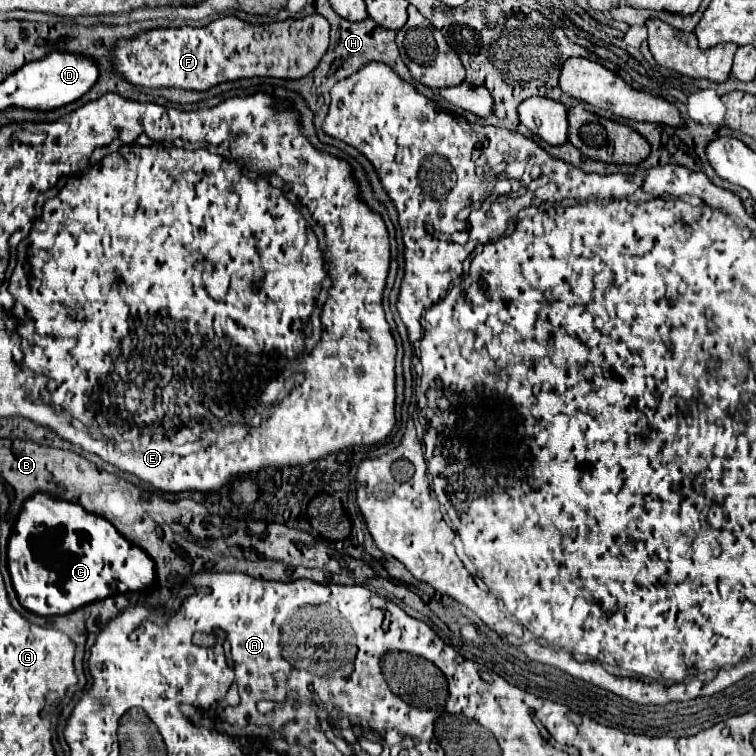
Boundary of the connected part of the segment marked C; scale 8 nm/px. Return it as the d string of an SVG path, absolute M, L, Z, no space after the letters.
M44 493L30 497L18 515L8 541L8 571L20 605L44 617L66 615L116 593L148 593L156 589L154 561L140 547L124 539L104 517L86 513L80 505L50 499Z

